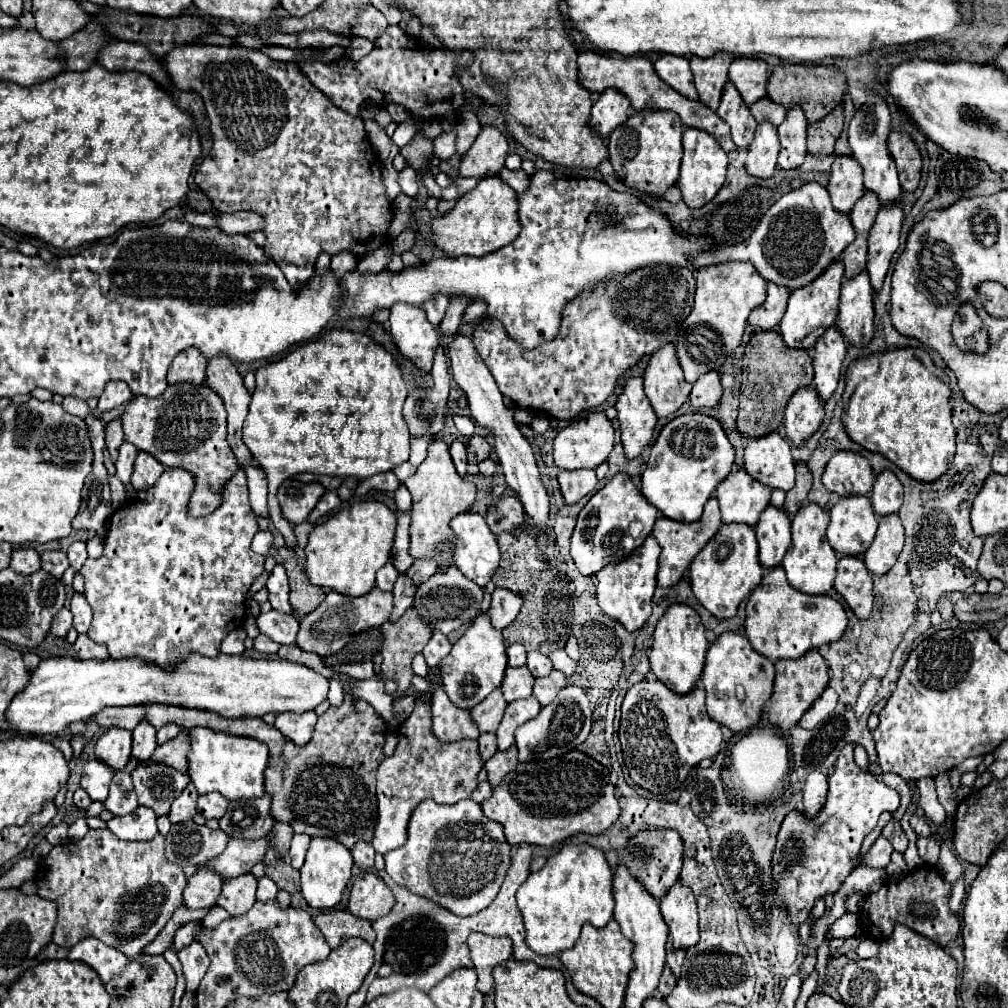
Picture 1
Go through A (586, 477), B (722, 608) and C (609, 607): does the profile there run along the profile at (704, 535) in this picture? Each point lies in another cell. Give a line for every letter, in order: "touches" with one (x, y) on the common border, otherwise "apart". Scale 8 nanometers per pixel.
A: apart
B: touches (702, 548)
C: touches (658, 558)

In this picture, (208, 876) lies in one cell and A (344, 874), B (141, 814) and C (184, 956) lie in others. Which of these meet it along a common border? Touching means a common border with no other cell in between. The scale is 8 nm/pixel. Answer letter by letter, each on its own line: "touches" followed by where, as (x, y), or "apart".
A: apart
B: apart
C: apart

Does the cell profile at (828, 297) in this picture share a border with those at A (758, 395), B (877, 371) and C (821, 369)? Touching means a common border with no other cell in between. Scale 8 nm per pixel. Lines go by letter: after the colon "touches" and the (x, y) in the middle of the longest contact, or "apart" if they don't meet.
A: touches (788, 344)
B: apart
C: touches (821, 334)

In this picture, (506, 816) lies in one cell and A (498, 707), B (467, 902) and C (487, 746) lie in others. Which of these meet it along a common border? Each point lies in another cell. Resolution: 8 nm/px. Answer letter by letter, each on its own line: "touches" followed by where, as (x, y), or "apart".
A: apart
B: touches (496, 822)
C: apart

